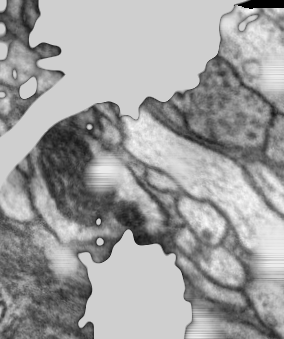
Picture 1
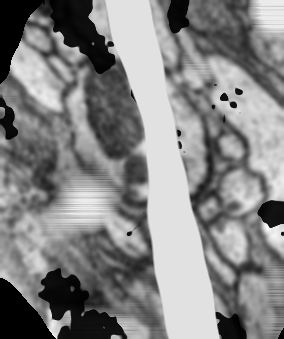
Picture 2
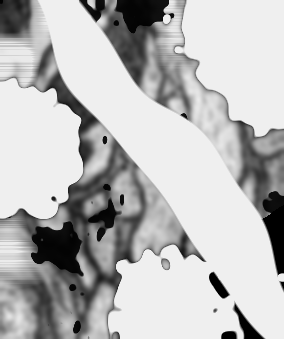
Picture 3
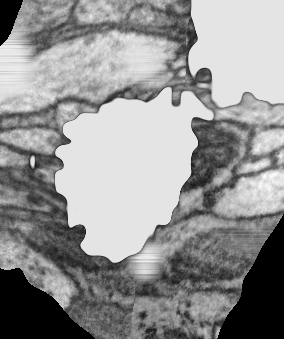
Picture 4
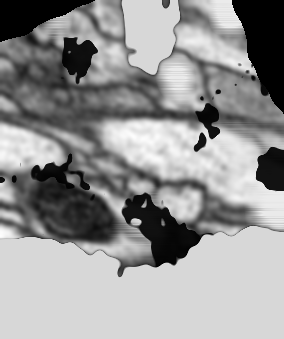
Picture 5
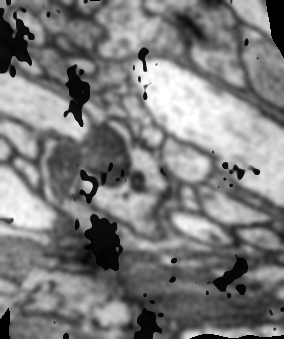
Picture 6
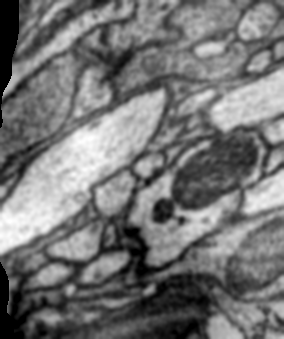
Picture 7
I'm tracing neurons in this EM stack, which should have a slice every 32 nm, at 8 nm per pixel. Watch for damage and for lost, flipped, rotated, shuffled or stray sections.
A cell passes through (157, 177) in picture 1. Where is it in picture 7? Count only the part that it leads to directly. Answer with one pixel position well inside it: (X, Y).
(148, 165)

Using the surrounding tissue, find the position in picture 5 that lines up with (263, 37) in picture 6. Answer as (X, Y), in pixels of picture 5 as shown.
(220, 68)

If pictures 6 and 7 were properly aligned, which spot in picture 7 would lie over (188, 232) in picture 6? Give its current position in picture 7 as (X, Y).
(123, 265)

